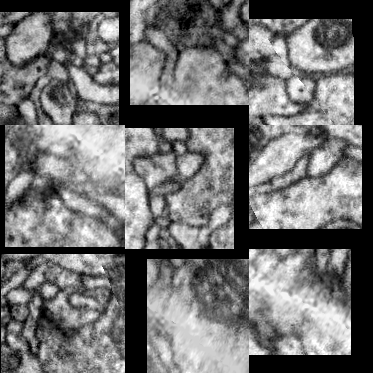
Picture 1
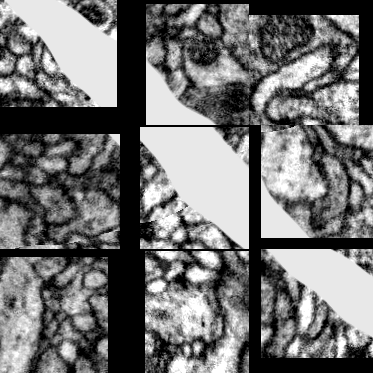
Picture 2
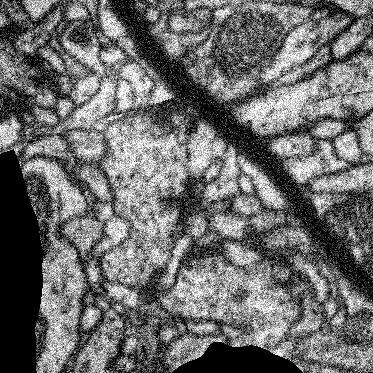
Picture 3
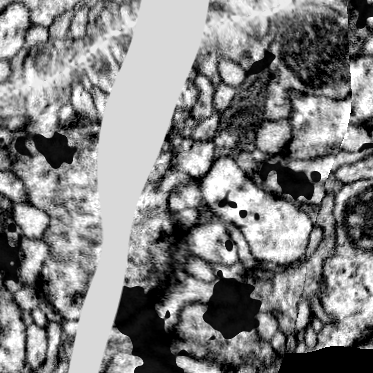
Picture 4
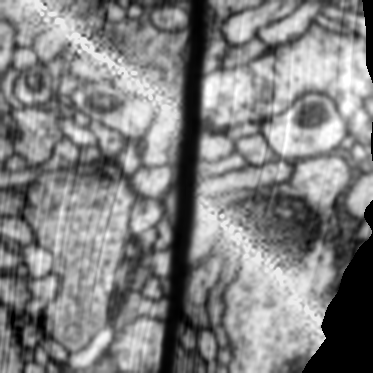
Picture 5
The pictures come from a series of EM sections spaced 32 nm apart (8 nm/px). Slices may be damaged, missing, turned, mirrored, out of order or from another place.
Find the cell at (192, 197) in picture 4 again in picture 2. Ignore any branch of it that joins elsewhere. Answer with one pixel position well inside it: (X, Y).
(164, 187)

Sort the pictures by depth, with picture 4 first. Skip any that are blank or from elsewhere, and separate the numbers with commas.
4, 5, 3, 1, 2

